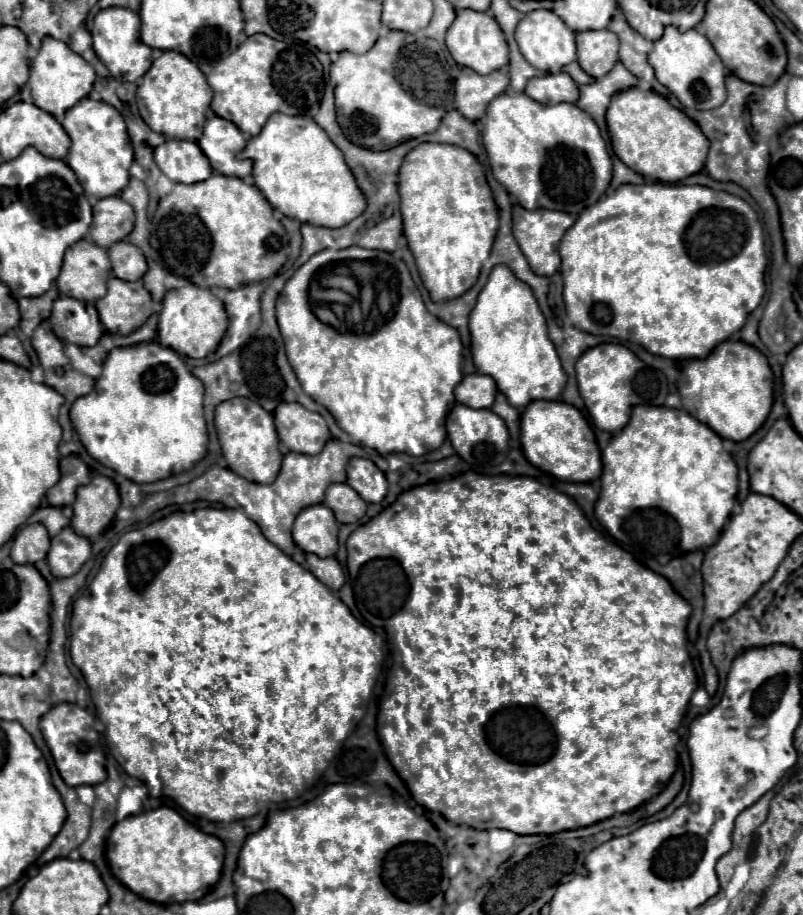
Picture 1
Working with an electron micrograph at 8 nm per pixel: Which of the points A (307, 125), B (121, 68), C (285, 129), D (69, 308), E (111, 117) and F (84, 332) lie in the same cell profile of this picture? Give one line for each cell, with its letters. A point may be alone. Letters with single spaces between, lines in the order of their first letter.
A C
B
D F
E

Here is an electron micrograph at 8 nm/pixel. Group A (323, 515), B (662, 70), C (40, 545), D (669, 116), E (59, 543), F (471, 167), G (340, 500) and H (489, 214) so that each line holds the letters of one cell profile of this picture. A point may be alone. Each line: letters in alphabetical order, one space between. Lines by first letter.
A
B
C
D
E
F H
G

